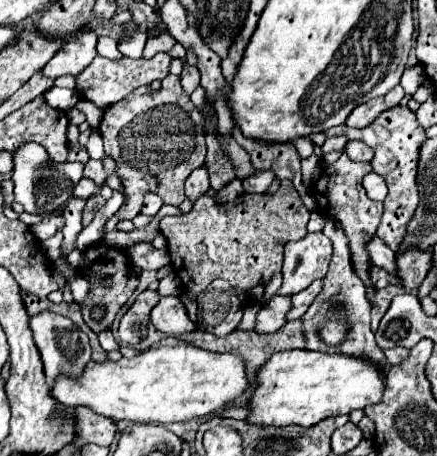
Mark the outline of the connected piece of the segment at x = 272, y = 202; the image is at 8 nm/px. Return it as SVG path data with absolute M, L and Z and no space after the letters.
M281 180L281 186L275 194L241 194L239 198L219 204L213 202L207 194L201 196L189 214L181 216L165 216L161 220L161 234L167 238L167 250L173 260L173 270L183 280L183 288L191 298L197 298L201 290L211 284L215 278L223 278L231 282L237 296L243 300L259 298L265 286L271 282L275 272L281 272L283 264L283 242L299 240L307 234L307 222L311 212L303 206L297 190L291 182Z

